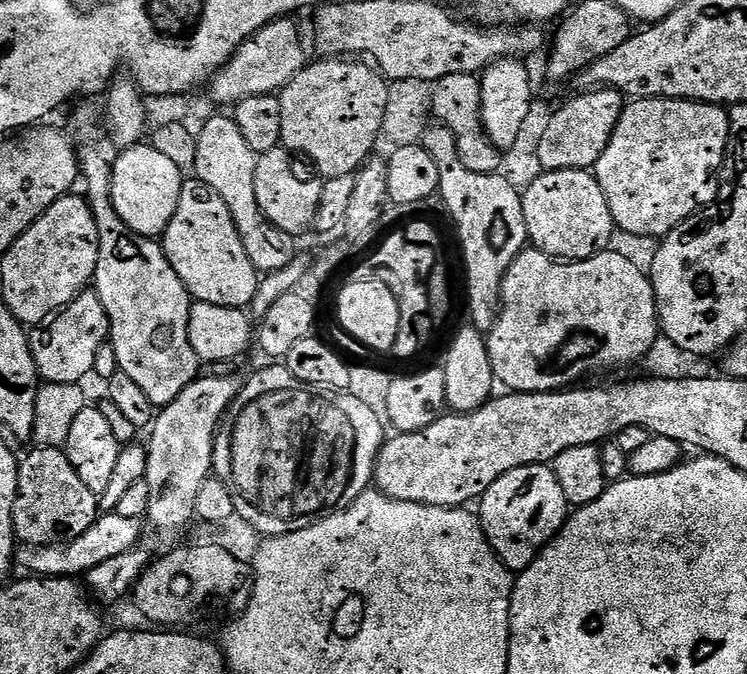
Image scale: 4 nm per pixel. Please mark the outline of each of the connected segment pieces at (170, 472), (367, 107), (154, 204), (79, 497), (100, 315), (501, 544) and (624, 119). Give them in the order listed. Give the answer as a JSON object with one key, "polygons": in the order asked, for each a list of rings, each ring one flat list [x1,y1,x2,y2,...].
{"polygons":[[[236,376,204,379,198,378,186,386,186,390,182,390,174,402,163,405,147,433,146,479,150,486,150,506,146,520,152,523,153,530,166,542,196,520,194,502,198,498,198,490,202,490,202,482,209,479,213,471,212,454,216,450,222,421,245,385,245,381]],[[328,58,332,60,320,60,317,64,309,63,305,66,288,84,280,89,278,95,280,97,280,105,282,106,282,144,287,148,289,153,305,152,310,159,316,163,316,168,321,172,319,175,324,178,334,176,350,176,353,175,373,155,372,147,378,144,380,140,380,127,382,126,382,118,386,114,386,102,388,101,389,81,371,63,357,62,352,58]],[[141,142,132,148,123,149,112,161,112,205,118,218,122,218,122,222,126,222,126,226,138,234,163,237,166,226,170,226,170,218,174,218,174,210,178,210,178,198,182,194,185,179,185,173,150,142]],[[33,447,28,457,20,460,18,498,14,502,14,530,21,545,63,545,90,530,98,517,98,497,78,478,70,458,60,448]],[[94,290,81,292,73,304,51,317,47,326,37,327,31,333,32,353,41,381,44,384,79,384,81,378,93,371,99,348,109,340,108,315,98,294]],[[531,464,502,474,498,482,491,484,479,501,478,515,496,557,509,572,519,574,527,570,540,551,560,533,570,515,570,505,551,467]],[[636,98,625,107,620,115,618,126,602,154,598,158,594,169,596,180,602,186,602,194,606,194,606,202,610,206,612,223,617,229,627,234,653,236,663,238,670,234,670,230,687,225,693,219,692,216,699,208,707,209,715,205,716,195,720,189,720,170,724,167,724,155,726,154,726,142,728,141,728,114,721,105,706,104,702,100,665,100,663,98]]]}

